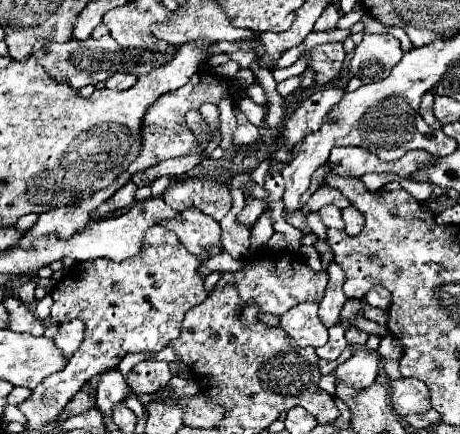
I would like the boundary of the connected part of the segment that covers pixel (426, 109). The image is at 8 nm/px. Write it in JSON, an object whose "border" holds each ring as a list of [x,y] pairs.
{"border":[[[426,93],[426,95],[422,97],[420,115],[422,115],[422,119],[424,119],[432,129],[440,129],[442,123],[440,123],[440,121],[434,117],[434,113],[432,113],[432,101],[434,101],[434,95],[432,95],[432,93]]]}

